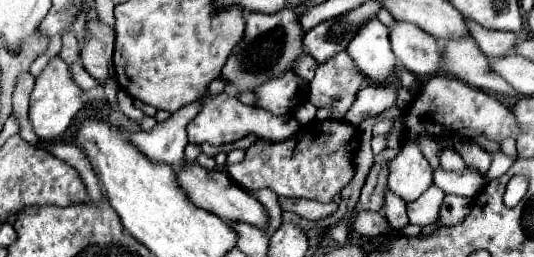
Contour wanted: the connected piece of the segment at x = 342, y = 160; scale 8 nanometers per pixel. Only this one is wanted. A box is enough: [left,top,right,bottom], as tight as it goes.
[228,120,358,202]

